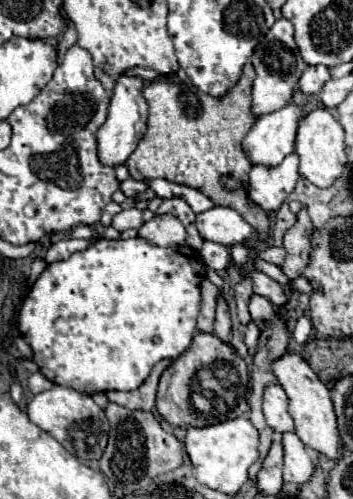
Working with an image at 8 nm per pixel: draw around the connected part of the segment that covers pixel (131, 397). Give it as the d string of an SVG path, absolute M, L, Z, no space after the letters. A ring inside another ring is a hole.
M161 360L153 366L149 378L133 392L109 392L107 398L109 402L115 402L123 408L129 408L129 410L153 410L155 408L155 394L157 394L157 382L163 374L163 370L173 364L173 360Z

